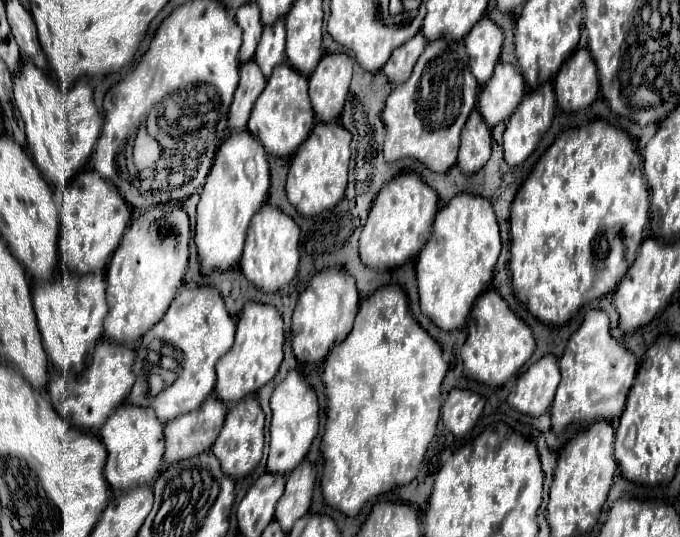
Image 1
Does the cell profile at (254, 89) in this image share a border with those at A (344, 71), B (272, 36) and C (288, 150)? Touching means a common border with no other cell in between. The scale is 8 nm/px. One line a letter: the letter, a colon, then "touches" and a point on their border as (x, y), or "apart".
A: apart
B: touches (260, 69)
C: touches (255, 103)

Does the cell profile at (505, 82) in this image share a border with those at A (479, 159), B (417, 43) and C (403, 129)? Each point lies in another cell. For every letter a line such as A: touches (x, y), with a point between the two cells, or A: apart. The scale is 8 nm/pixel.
A: touches (483, 118)
B: apart
C: touches (477, 97)

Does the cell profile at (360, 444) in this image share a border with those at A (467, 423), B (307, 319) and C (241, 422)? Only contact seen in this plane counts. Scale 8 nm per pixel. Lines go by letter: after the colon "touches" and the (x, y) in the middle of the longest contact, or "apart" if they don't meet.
A: touches (440, 408)
B: touches (347, 335)
C: apart

